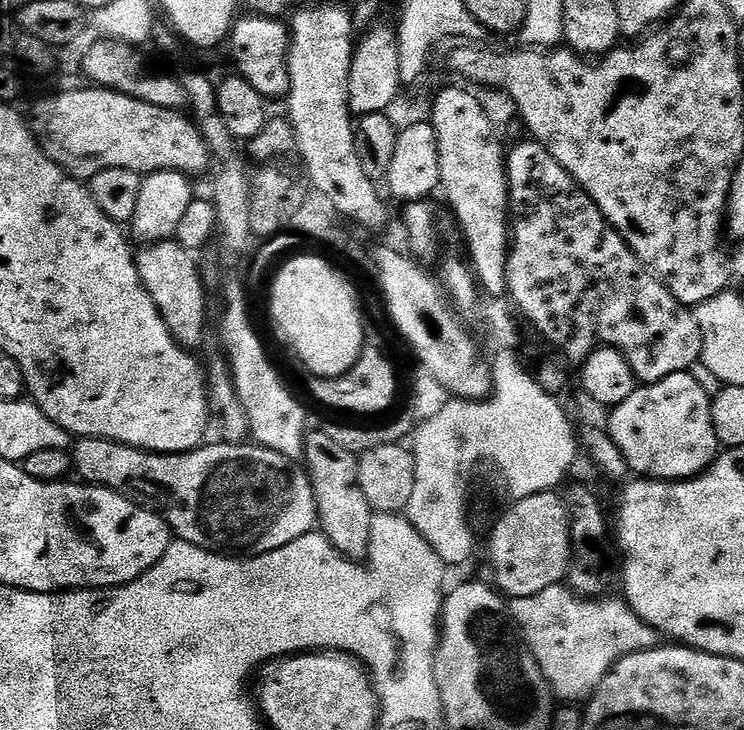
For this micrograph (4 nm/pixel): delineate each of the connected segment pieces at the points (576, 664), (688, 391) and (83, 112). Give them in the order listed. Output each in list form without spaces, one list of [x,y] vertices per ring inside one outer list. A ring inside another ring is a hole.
[[[555,584],[530,598],[512,600],[510,611],[542,674],[560,702],[587,701],[608,671],[622,658],[657,647],[662,637],[623,598],[586,600],[564,584]]]
[[[690,372],[670,374],[670,378],[662,378],[653,384],[637,386],[634,394],[626,398],[626,402],[607,413],[608,436],[622,450],[622,458],[626,458],[629,473],[649,480],[693,480],[701,476],[716,460],[722,451],[718,442],[718,434],[714,434],[712,421],[712,398],[702,390],[701,384],[691,376]]]
[[[95,86],[77,87],[74,92],[61,91],[60,96],[48,96],[36,104],[30,115],[30,127],[36,134],[50,159],[59,168],[63,168],[69,176],[81,182],[94,178],[94,174],[102,174],[102,170],[121,168],[134,170],[141,174],[149,172],[192,172],[207,173],[210,168],[210,153],[204,136],[195,123],[183,111],[175,112],[169,108],[150,106],[141,100],[130,98],[121,92],[112,92],[108,88]]]

